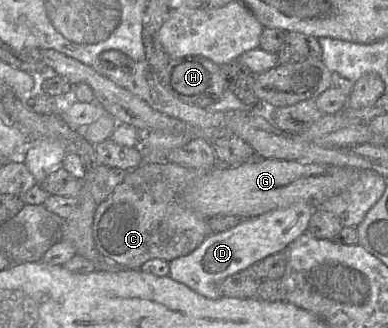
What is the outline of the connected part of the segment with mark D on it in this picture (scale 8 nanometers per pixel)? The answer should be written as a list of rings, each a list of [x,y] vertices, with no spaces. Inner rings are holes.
[[[298,202],[286,208],[245,218],[231,229],[211,233],[191,253],[171,260],[168,275],[206,298],[219,298],[223,296],[221,283],[225,278],[250,268],[269,255],[285,251],[294,240],[306,233],[314,210],[312,204]]]

